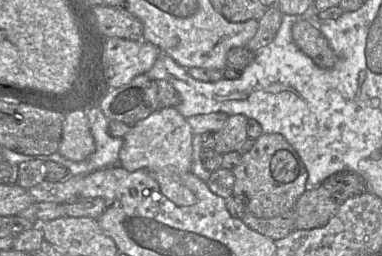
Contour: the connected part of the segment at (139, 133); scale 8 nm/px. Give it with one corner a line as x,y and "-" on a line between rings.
176,107
159,108
131,126
123,138
118,164
129,172
147,170
158,182
164,196
178,206
192,206
196,203
196,196
181,183
179,173
190,171
193,137
191,126

